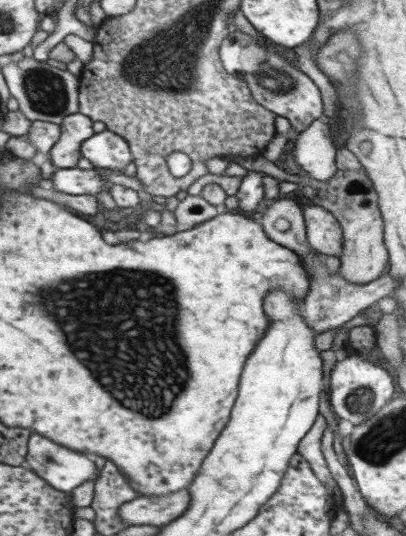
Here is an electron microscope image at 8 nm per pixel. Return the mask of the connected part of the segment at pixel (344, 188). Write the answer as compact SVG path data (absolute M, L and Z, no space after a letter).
M234 156L232 162L247 171L262 172L268 180L298 184L299 191L308 198L309 203L321 205L337 219L343 232L343 252L341 252L340 264L336 272L344 280L363 285L376 280L381 275L382 270L389 263L388 249L384 243L383 218L377 204L377 192L373 189L364 169L360 168L360 172L337 170L328 181L318 182L308 176L298 178L297 175L289 175L263 156Z

